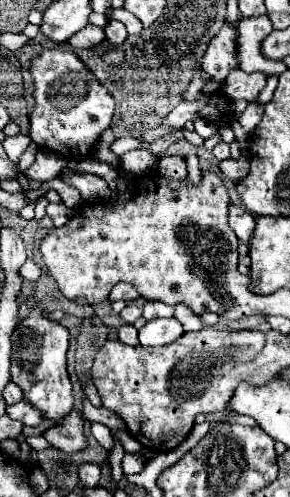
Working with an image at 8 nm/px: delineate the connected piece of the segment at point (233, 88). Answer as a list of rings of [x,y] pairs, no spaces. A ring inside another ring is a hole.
[[[239,69],[231,71],[231,75],[227,77],[225,85],[223,85],[223,95],[229,97],[231,101],[237,99],[245,99],[245,101],[255,101],[259,91],[265,87],[265,79],[263,75],[247,75]]]

